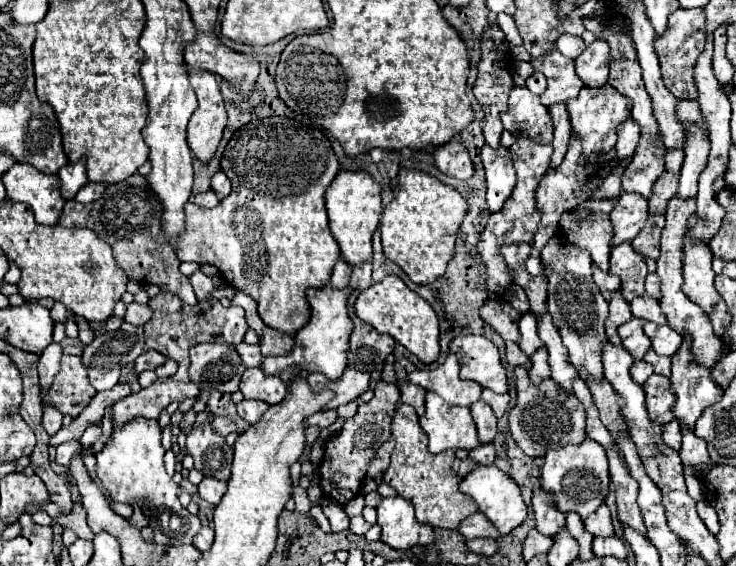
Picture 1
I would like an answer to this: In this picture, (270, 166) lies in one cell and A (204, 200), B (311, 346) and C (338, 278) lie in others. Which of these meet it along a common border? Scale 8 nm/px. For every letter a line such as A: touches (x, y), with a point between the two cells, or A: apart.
A: touches (204, 206)
B: touches (309, 305)
C: touches (332, 270)

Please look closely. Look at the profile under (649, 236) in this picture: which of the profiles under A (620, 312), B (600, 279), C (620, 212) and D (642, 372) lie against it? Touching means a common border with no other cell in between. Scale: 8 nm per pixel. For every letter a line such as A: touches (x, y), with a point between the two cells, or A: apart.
A: apart
B: apart
C: touches (641, 229)
D: apart

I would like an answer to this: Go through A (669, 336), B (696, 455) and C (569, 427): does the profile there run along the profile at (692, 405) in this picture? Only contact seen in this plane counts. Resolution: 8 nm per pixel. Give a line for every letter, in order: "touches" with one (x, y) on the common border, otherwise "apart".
A: touches (679, 347)
B: touches (686, 425)
C: apart

